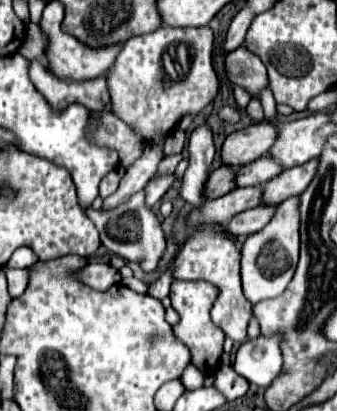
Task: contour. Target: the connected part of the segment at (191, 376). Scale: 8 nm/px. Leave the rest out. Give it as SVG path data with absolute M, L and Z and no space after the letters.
M192 363L184 369L184 373L182 373L182 383L184 383L184 387L186 389L198 389L198 387L202 387L202 379L204 379L204 375L198 371L198 367L194 367Z

